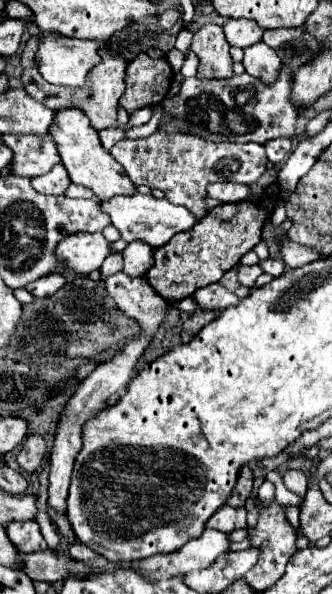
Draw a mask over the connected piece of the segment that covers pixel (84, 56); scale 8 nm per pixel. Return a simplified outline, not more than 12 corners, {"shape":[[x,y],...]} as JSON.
{"shape":[[46,37],[40,73],[52,85],[82,87],[108,41]]}

